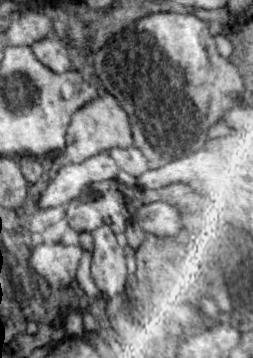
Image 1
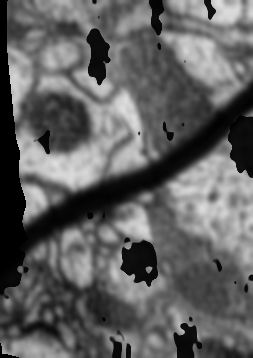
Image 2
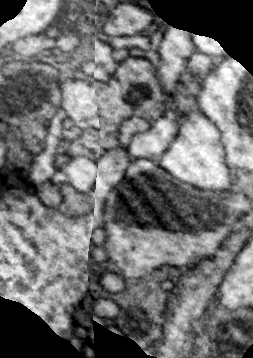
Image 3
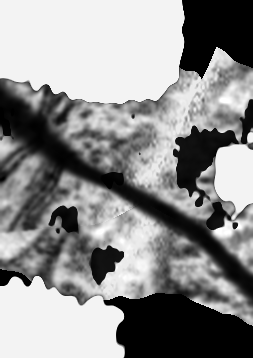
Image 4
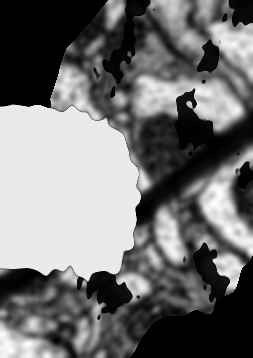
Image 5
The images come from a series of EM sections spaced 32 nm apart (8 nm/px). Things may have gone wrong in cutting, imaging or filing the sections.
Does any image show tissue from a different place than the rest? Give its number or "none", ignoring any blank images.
4

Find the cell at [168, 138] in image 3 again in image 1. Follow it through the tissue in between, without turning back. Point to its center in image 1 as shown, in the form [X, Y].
[132, 162]

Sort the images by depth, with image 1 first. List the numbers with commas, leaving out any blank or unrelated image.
1, 2, 5, 3

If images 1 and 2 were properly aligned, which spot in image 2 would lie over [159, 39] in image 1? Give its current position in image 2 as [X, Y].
[176, 53]

